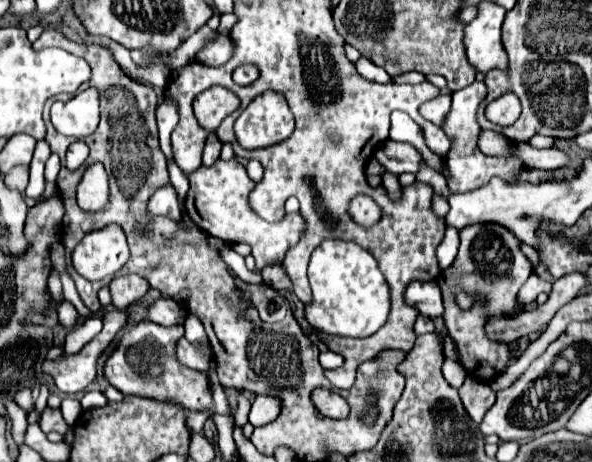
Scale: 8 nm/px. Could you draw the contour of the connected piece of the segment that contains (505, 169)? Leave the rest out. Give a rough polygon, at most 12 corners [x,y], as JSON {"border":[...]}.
{"border":[[483,82],[453,92],[445,134],[451,192],[485,186],[493,176],[515,182],[517,158],[477,148]]}

